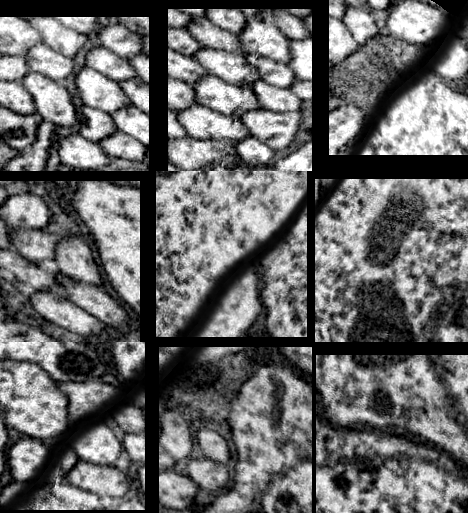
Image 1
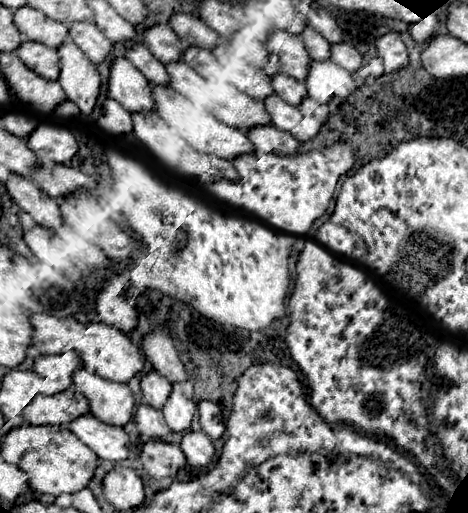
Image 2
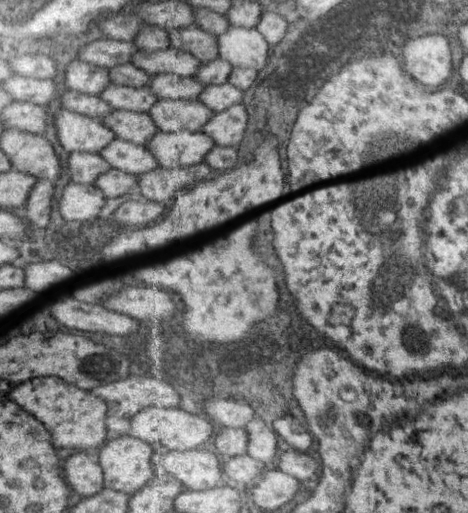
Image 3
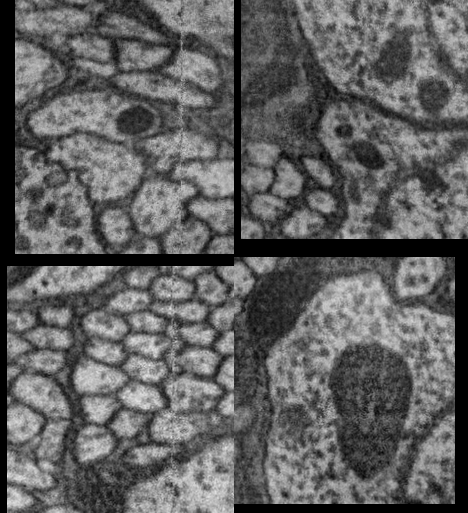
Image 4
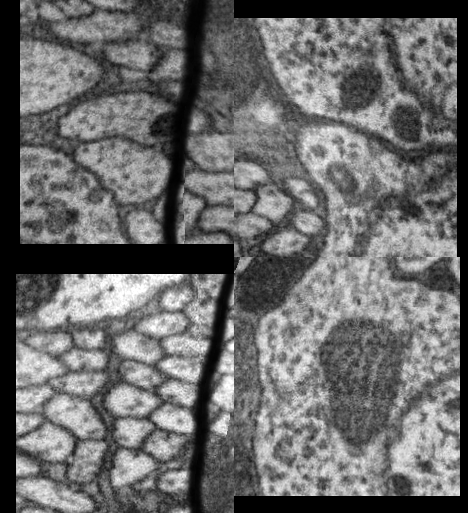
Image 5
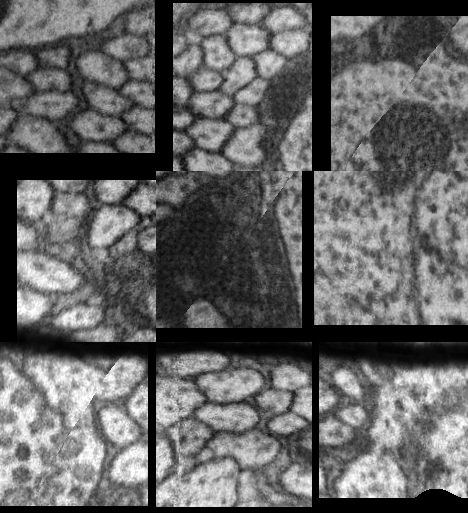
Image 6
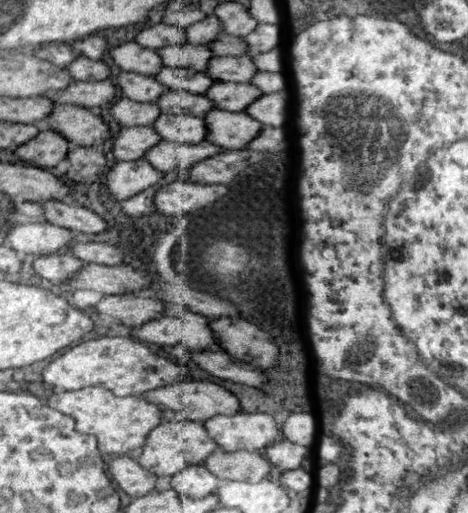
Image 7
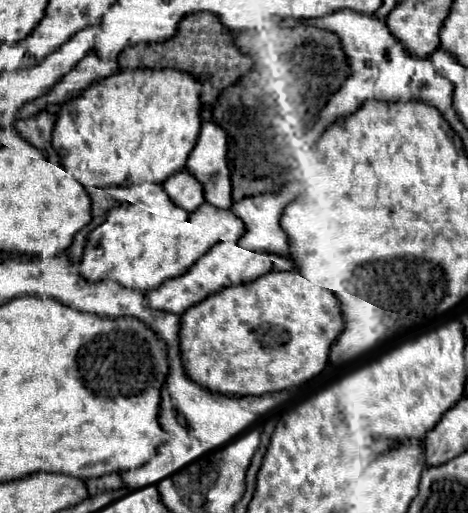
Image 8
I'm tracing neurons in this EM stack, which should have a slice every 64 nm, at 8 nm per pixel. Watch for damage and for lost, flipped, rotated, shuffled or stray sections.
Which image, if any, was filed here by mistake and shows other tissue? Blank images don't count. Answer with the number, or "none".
8

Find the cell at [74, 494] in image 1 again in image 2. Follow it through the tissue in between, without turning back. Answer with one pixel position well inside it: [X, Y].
[55, 462]

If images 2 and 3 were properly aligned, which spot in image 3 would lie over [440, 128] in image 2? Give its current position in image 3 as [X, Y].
[344, 61]

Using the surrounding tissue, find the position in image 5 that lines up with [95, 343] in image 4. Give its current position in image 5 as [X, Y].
[120, 366]

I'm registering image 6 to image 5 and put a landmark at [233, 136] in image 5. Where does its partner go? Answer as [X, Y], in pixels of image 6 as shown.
[241, 374]

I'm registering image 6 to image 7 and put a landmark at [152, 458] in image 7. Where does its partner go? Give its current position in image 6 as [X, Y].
[142, 405]

